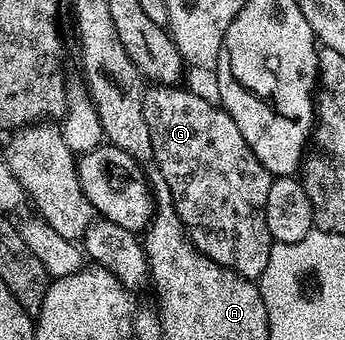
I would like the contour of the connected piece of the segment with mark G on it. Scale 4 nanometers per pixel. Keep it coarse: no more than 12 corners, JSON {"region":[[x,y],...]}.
{"region":[[143,89],[190,243],[257,280],[272,176],[221,105]]}

